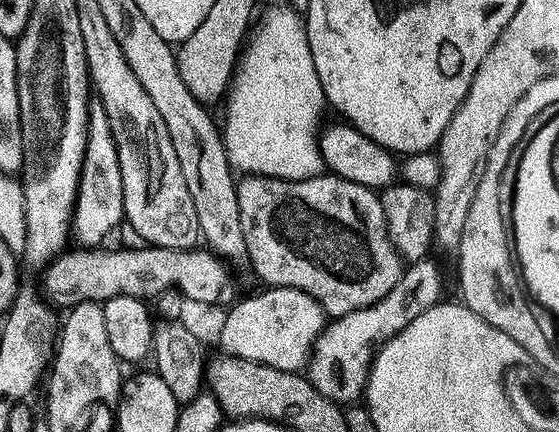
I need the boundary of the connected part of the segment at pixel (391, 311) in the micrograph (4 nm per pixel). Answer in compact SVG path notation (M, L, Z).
M431 258L407 264L402 269L399 281L389 290L389 294L385 294L385 298L367 308L334 317L324 327L315 339L315 346L311 350L309 363L305 368L307 379L318 392L340 405L347 406L358 401L355 399L358 396L360 399L367 387L377 349L398 334L402 328L409 326L413 318L417 318L434 304L440 303L442 296L439 295L442 292L443 280L438 266Z

